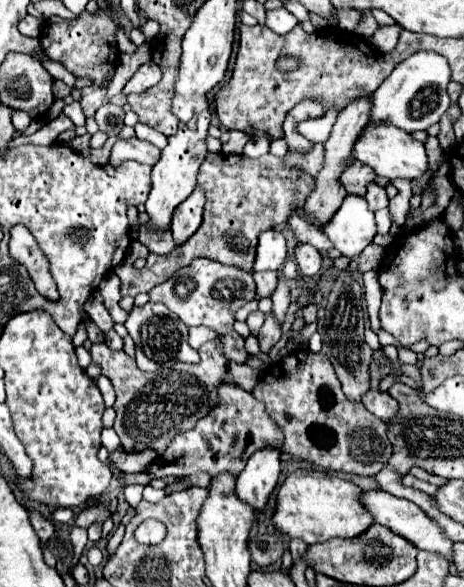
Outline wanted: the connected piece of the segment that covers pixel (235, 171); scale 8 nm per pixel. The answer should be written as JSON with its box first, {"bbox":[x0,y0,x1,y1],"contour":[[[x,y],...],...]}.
{"bbox":[114,153,314,297],"contour":[[[210,153],[198,171],[198,185],[202,185],[206,191],[204,221],[200,229],[194,233],[194,237],[190,237],[190,241],[186,241],[186,245],[174,247],[170,255],[150,253],[144,269],[134,269],[132,265],[114,267],[114,273],[122,281],[122,295],[136,297],[138,293],[148,293],[152,287],[168,281],[174,271],[190,265],[196,257],[206,257],[222,265],[236,265],[238,269],[252,271],[258,235],[264,229],[286,223],[294,207],[304,217],[302,205],[314,187],[314,177],[302,173],[300,169],[288,169],[284,159],[270,153],[260,159]]]}

